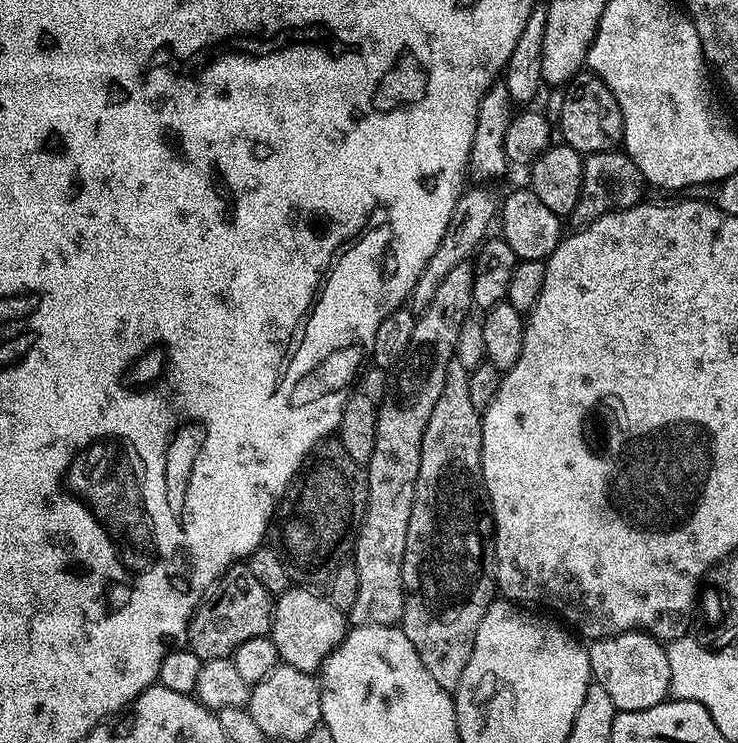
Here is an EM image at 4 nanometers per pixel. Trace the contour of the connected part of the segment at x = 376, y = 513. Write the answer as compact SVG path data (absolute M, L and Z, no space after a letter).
M472 260L458 262L458 266L454 266L454 270L446 274L442 286L438 286L438 294L434 294L434 302L430 302L430 306L417 319L414 334L410 338L408 349L404 352L404 358L391 373L388 391L384 399L379 401L376 410L374 454L368 459L366 465L368 509L354 549L354 565L358 572L358 596L348 612L349 621L353 625L395 625L403 619L402 558L406 550L406 530L410 522L412 504L416 500L416 479L422 458L422 438L426 434L430 414L434 414L434 402L438 402L438 394L442 394L442 386L446 382L446 366L456 354L456 334L464 321L469 319L471 312L468 311L473 311L474 308L472 302L474 276L475 267Z

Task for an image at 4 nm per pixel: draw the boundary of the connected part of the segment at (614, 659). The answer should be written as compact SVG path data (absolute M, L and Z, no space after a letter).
M623 632L593 640L587 645L590 670L595 683L610 694L610 702L621 712L646 710L669 699L670 662L667 647L647 632Z

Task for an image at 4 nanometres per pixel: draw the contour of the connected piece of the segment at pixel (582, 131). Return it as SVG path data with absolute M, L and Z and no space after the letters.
M581 70L563 92L564 97L560 100L560 128L558 124L558 136L563 143L581 154L610 152L621 147L624 139L622 110L610 86L606 86L601 76L591 70Z

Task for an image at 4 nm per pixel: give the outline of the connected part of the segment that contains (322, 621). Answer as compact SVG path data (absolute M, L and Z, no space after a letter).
M293 586L275 597L272 610L272 631L270 633L274 646L283 663L294 666L294 670L319 673L324 659L344 640L346 635L346 616L332 604L327 595L319 596L319 591L308 586Z

